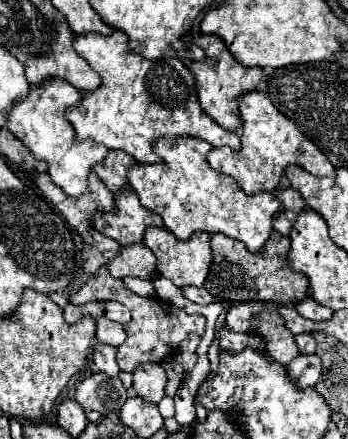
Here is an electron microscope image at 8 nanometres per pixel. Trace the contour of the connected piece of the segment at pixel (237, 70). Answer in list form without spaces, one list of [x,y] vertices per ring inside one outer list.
[[[203,34],[199,36],[197,44],[203,48],[205,58],[191,62],[189,70],[195,76],[195,84],[197,84],[197,96],[201,102],[201,108],[205,110],[205,114],[209,114],[219,126],[223,126],[225,130],[237,132],[239,130],[239,110],[237,110],[237,102],[235,98],[247,90],[255,90],[259,86],[259,82],[267,80],[261,68],[247,68],[243,64],[239,64],[233,54],[227,50],[227,46],[223,44],[223,40],[215,34]]]

